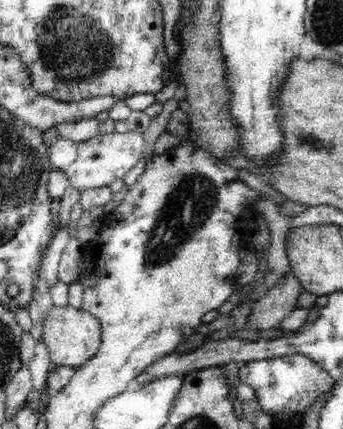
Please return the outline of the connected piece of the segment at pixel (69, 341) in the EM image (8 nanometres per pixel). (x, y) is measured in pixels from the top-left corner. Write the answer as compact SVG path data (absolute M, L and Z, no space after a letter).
M54 305L48 310L44 319L41 337L46 343L50 360L55 366L68 366L77 369L98 352L102 342L101 335L100 322L90 312L83 312L83 309L77 310L69 305L64 307Z

